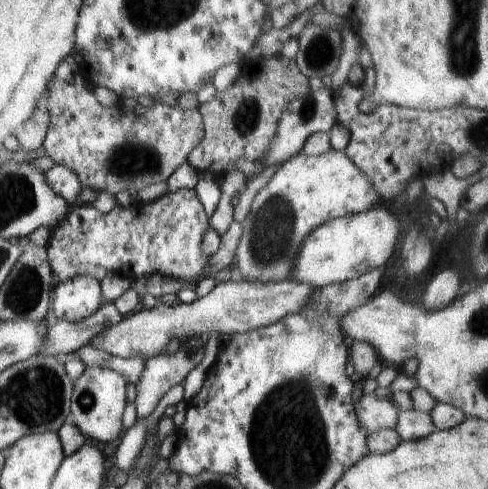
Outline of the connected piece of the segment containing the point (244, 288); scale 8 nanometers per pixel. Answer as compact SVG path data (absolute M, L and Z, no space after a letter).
M294 279L280 282L248 282L248 280L228 280L216 283L208 296L197 297L192 304L180 302L178 306L166 306L159 302L150 309L140 308L131 315L124 316L120 324L109 326L94 336L91 346L120 358L149 358L168 352L167 345L172 338L182 342L188 338L198 338L203 333L238 334L264 328L276 323L280 318L298 314L308 306L314 288L310 284L294 282Z

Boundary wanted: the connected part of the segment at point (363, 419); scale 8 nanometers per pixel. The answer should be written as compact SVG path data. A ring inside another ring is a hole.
M362 393L353 404L360 426L368 430L368 433L396 428L400 410L391 397L378 398L375 393Z

